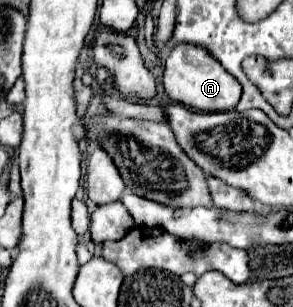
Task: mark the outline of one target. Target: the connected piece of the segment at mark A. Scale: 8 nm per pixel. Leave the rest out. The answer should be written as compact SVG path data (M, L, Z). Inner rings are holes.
M177 45L175 51L171 51L169 57L165 59L165 71L163 71L165 91L175 103L181 103L191 109L231 111L239 103L241 85L219 63L213 63L213 59L207 59L207 57L211 55L207 55L207 51L201 47Z

